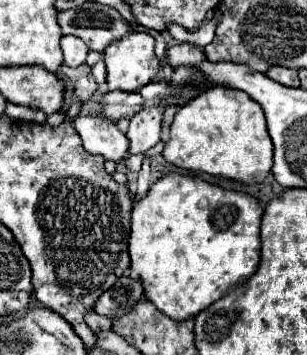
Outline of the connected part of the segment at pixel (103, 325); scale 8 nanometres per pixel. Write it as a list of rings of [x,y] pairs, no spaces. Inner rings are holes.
[[[95,311],[91,313],[85,313],[85,323],[89,325],[91,331],[97,331],[97,329],[111,329],[111,319],[109,317],[103,317]]]

